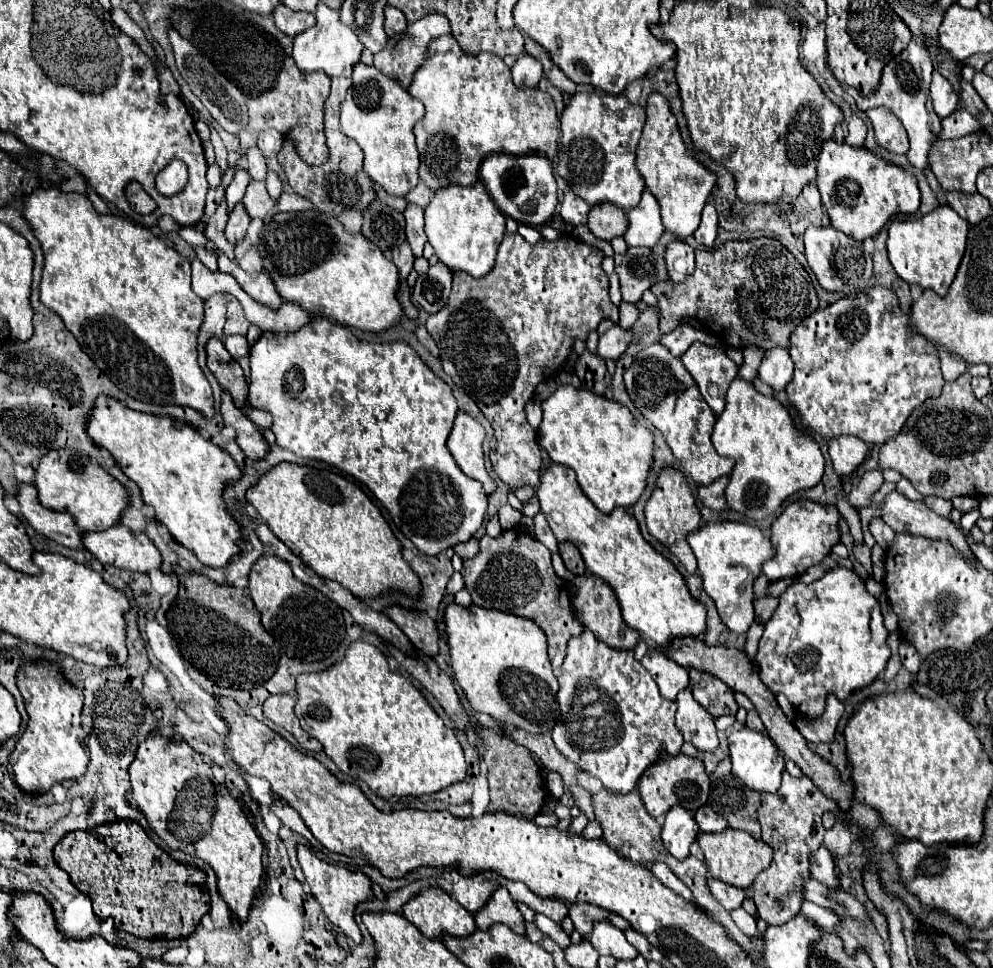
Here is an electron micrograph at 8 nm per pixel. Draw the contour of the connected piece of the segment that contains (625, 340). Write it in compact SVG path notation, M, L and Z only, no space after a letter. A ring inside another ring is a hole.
M615 324L613 328L609 328L609 330L601 336L597 354L599 354L601 358L613 358L613 360L617 360L617 358L627 350L627 346L631 344L633 338L635 338L635 336L633 336L633 328L621 328L621 326Z

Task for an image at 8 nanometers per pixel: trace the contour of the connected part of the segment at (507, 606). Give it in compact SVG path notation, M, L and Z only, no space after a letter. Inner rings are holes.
M521 526L503 530L497 538L485 534L481 538L479 554L465 560L461 574L475 606L529 618L545 630L549 640L549 660L553 668L559 668L563 664L569 638L573 638L575 634L579 636L585 630L585 626L571 610L565 582L555 574L551 566L551 552L537 538L529 536L529 532Z

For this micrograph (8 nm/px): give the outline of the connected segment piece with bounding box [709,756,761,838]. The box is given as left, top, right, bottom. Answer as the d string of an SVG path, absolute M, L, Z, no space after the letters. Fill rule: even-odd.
M729 756L723 758L711 774L709 806L717 814L727 818L729 828L749 832L755 838L761 836L761 828L757 822L759 792L743 786L739 778L735 778L735 774L731 772Z

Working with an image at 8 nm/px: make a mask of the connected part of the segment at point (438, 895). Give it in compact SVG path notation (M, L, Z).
M429 888L429 890L417 894L415 898L411 898L411 900L403 906L403 916L405 916L407 920L411 920L425 936L437 938L437 940L441 940L445 934L463 938L463 936L471 936L471 934L477 930L475 920L473 920L473 914L467 912L463 906L459 906L459 902L453 900L453 898L451 898L447 892L443 892L441 888Z

